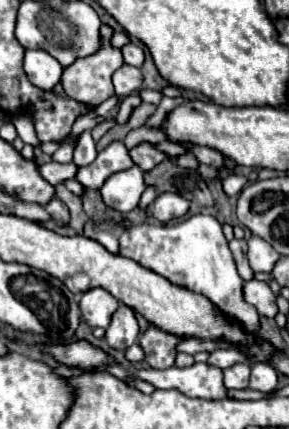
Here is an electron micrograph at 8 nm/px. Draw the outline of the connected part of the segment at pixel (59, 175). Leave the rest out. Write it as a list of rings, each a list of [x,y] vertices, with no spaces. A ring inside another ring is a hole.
[[[48,162],[48,164],[40,164],[40,166],[38,166],[38,172],[42,174],[42,178],[44,178],[46,182],[50,182],[52,186],[62,184],[62,182],[68,180],[68,178],[74,178],[76,170],[78,170],[78,166],[76,166],[74,162],[70,162],[70,164]]]

